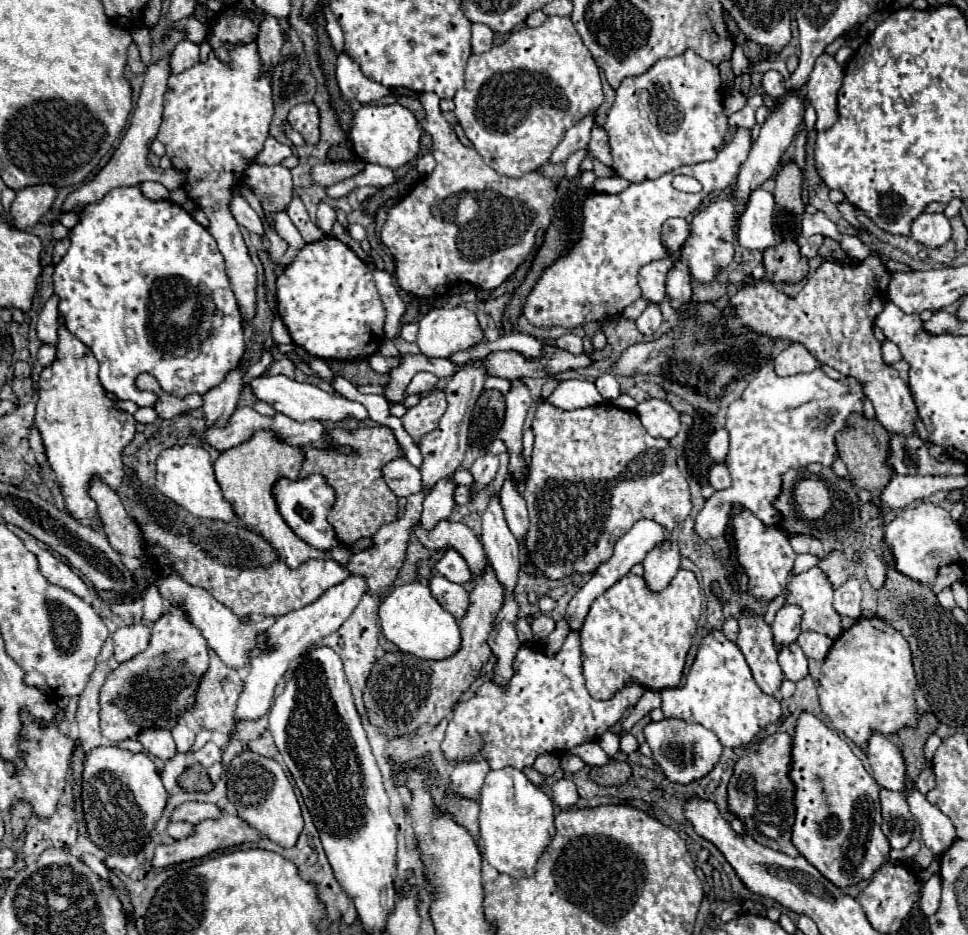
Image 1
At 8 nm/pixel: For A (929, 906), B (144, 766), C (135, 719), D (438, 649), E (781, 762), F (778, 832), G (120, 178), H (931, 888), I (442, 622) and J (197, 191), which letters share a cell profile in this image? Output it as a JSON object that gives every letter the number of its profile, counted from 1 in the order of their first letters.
{"A":1,"B":2,"C":3,"D":4,"E":5,"F":5,"G":6,"H":1,"I":4,"J":7}

